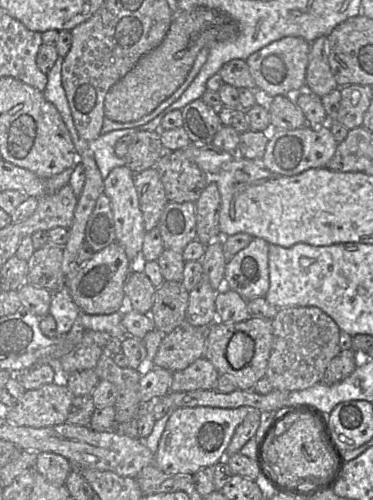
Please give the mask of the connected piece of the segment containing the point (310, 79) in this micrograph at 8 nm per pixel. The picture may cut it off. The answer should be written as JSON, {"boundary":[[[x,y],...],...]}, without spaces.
{"boundary":[[[319,37],[310,43],[306,85],[317,96],[323,97],[336,90],[339,84],[335,80],[326,54],[326,38]]]}

